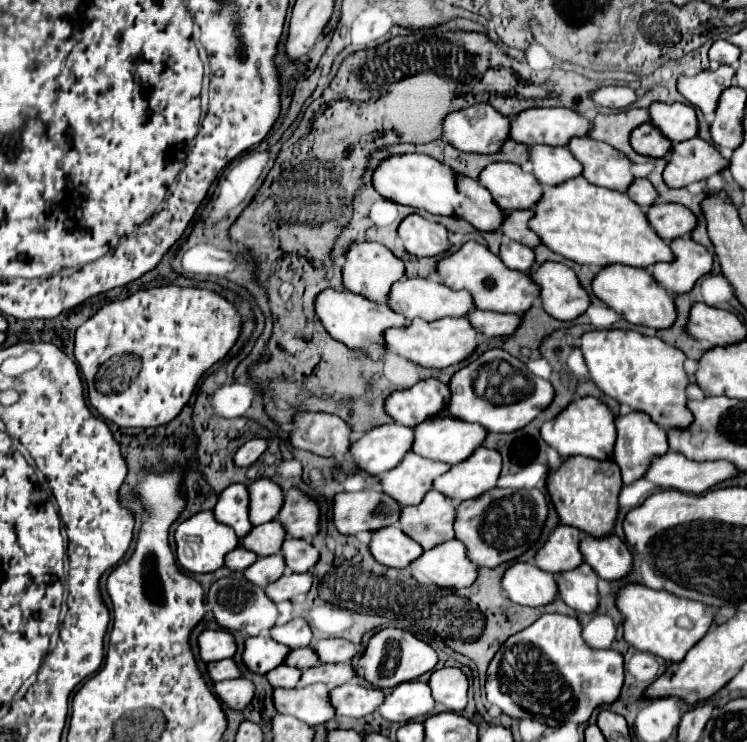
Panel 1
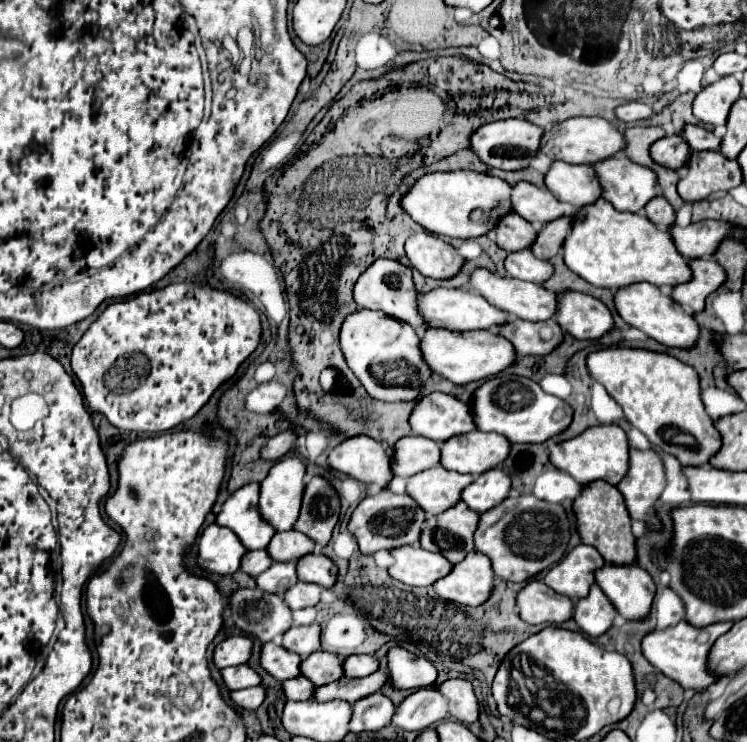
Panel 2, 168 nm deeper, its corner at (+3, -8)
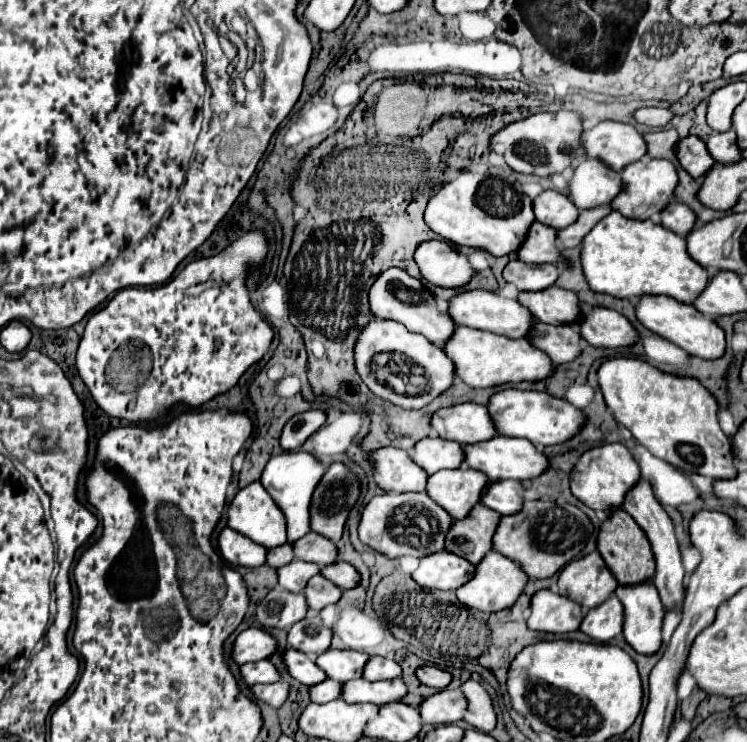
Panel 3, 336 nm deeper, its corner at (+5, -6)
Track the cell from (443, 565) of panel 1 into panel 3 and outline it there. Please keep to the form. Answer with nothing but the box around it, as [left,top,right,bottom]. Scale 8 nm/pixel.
[455,550,527,612]

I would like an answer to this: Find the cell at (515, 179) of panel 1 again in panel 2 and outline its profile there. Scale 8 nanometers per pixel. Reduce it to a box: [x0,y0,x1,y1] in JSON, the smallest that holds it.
[511,182,565,228]

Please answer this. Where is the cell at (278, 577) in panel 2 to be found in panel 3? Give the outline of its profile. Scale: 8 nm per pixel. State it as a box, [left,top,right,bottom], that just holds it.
[277,560,321,592]

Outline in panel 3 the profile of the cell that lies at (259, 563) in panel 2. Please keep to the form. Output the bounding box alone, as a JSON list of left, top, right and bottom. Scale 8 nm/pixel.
[267,544,295,568]

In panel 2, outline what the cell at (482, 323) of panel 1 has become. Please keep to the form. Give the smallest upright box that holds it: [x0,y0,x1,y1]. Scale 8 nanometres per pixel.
[495,318,563,356]

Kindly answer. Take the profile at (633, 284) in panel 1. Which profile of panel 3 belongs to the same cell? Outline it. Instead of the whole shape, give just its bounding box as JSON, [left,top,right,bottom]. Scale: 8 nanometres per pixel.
[637,296,725,360]

